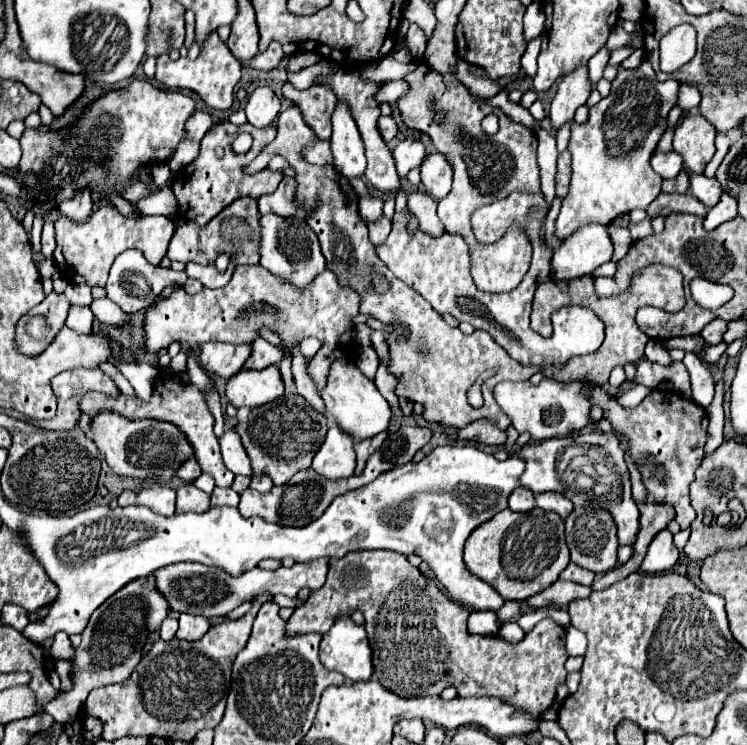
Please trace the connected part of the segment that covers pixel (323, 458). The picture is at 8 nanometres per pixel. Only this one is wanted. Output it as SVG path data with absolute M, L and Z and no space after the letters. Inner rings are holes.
M332 424L328 430L328 436L320 450L314 456L312 462L314 472L328 480L342 480L350 478L356 468L356 456L354 456L354 440L346 436L338 424Z

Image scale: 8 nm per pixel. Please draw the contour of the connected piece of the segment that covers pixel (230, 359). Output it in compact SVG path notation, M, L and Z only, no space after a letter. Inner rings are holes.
M206 342L200 346L200 366L208 376L232 378L240 372L244 360L250 356L250 346L234 346L222 342Z

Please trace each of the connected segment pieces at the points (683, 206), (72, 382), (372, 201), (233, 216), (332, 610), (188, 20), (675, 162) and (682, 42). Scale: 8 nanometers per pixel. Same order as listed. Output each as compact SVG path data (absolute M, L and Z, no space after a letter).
M660 192L660 196L648 206L646 210L652 218L654 216L668 216L670 212L684 212L684 214L696 214L696 216L706 216L708 208L690 194L666 194Z
M76 368L60 372L51 381L54 396L58 398L58 412L51 420L43 421L46 430L76 430L80 424L80 398L90 392L104 392L108 396L120 396L118 386L100 370Z
M376 196L374 198L360 198L360 214L372 222L376 222L382 216L382 206L384 206L382 198L376 198Z
M238 198L230 208L224 208L210 224L196 226L194 222L180 220L178 230L174 232L170 246L168 246L168 258L180 260L180 262L198 262L198 264L214 264L214 260L220 254L230 254L230 260L234 264L258 264L258 244L262 240L262 226L260 226L260 212L258 202L254 198Z
M368 550L368 552L350 552L344 558L334 558L328 564L328 576L322 588L310 592L308 600L294 610L286 622L286 634L302 632L320 632L326 634L338 616L352 616L356 610L364 614L366 634L372 648L374 678L390 692L402 698L432 696L438 698L440 692L448 686L458 690L458 696L494 696L508 702L514 708L520 708L534 718L540 718L556 700L556 688L566 680L568 672L564 662L568 658L564 650L566 630L554 620L546 618L534 626L532 632L512 644L500 636L482 636L468 632L468 608L452 602L432 580L432 590L426 590L430 580L408 562L404 554L392 550Z
M186 9L185 23L186 35L184 45L186 48L190 48L195 39L195 15L194 12L192 12L190 9Z
M676 152L656 154L656 156L652 156L650 164L652 164L654 172L656 172L660 178L668 180L668 178L676 178L678 172L682 170L682 156L676 154Z
M680 24L672 28L660 40L660 70L674 72L688 64L696 54L696 30L690 24Z

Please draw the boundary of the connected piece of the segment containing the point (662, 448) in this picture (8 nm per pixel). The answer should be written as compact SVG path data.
M578 380L588 396L592 406L602 406L604 416L608 416L612 430L618 440L626 438L626 454L634 460L636 468L642 474L642 482L648 492L648 500L658 500L658 504L670 504L676 510L676 522L682 530L690 528L696 518L694 508L690 506L688 488L694 482L694 472L700 466L704 452L702 446L706 442L708 420L700 406L682 398L674 390L650 392L636 408L622 408L618 398L606 392L598 384L590 384L590 380Z

